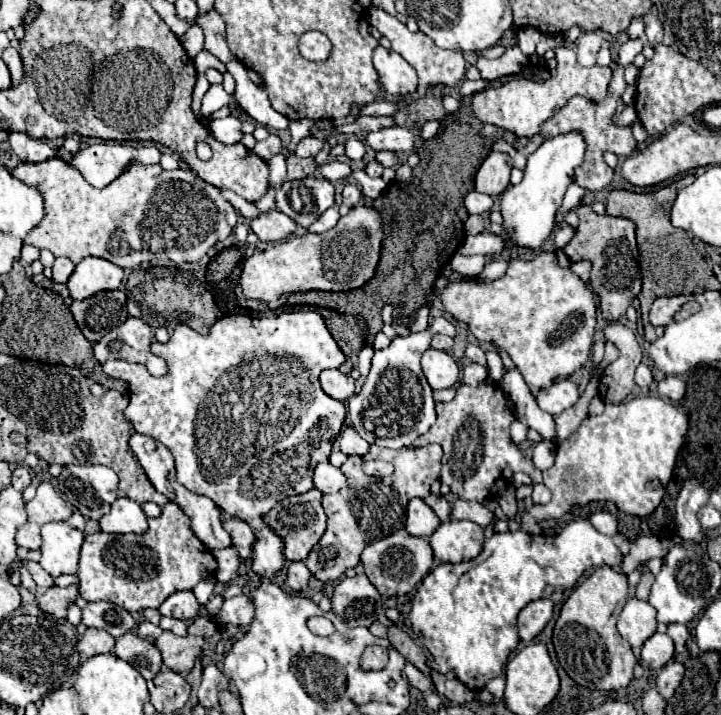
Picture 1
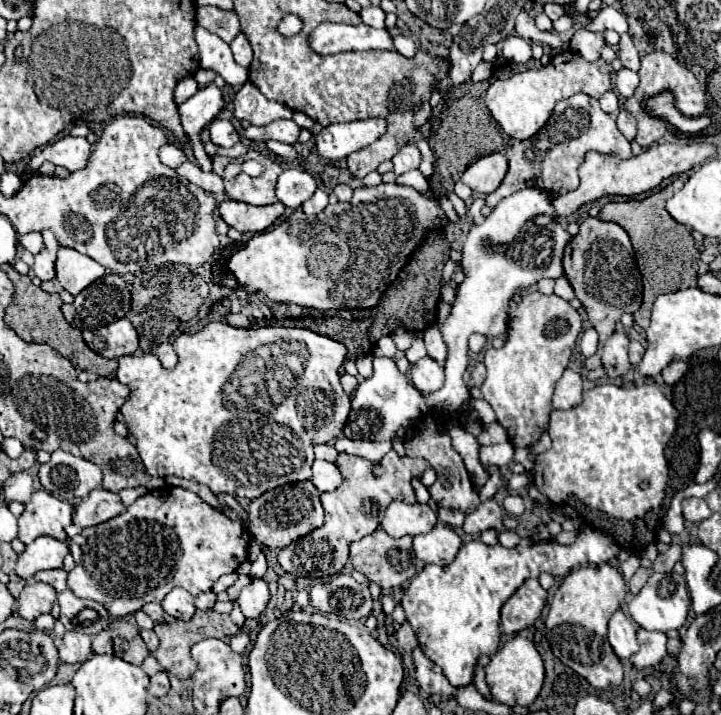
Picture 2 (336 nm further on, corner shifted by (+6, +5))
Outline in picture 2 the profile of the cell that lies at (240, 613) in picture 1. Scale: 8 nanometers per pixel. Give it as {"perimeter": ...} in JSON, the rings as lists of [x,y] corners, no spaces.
{"perimeter":[[[253,580],[249,586],[241,590],[241,596],[237,598],[237,604],[241,606],[245,618],[259,618],[263,610],[269,604],[269,588],[265,580]]]}

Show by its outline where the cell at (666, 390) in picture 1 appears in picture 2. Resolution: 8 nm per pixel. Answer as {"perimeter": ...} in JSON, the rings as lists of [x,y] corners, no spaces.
{"perimeter":[[[675,360],[661,374],[663,374],[663,380],[671,386],[671,384],[675,384],[685,374],[685,370],[687,370],[687,364],[683,360]]]}

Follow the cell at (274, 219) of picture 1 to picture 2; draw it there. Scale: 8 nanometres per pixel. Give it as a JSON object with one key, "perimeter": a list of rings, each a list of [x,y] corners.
{"perimeter":[[[225,200],[219,204],[219,214],[227,226],[239,232],[263,232],[267,230],[281,214],[285,206],[281,202],[269,206],[251,206],[245,202]]]}

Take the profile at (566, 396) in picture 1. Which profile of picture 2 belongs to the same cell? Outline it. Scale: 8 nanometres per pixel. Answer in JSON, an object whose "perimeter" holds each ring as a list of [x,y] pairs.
{"perimeter":[[[567,368],[561,376],[561,380],[555,386],[555,394],[553,394],[553,408],[559,410],[569,410],[581,404],[581,394],[583,394],[583,380],[581,374],[577,374],[575,370]]]}

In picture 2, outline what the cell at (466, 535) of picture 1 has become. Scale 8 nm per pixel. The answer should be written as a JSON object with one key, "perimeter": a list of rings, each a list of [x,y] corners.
{"perimeter":[[[437,522],[431,532],[419,534],[413,538],[413,550],[417,562],[421,564],[439,564],[447,566],[455,560],[455,554],[461,548],[459,534],[447,524]]]}

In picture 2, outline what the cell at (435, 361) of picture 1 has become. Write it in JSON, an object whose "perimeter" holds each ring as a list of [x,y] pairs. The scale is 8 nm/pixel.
{"perimeter":[[[425,356],[409,370],[411,382],[421,394],[431,394],[443,386],[443,366],[439,366],[433,358]]]}

